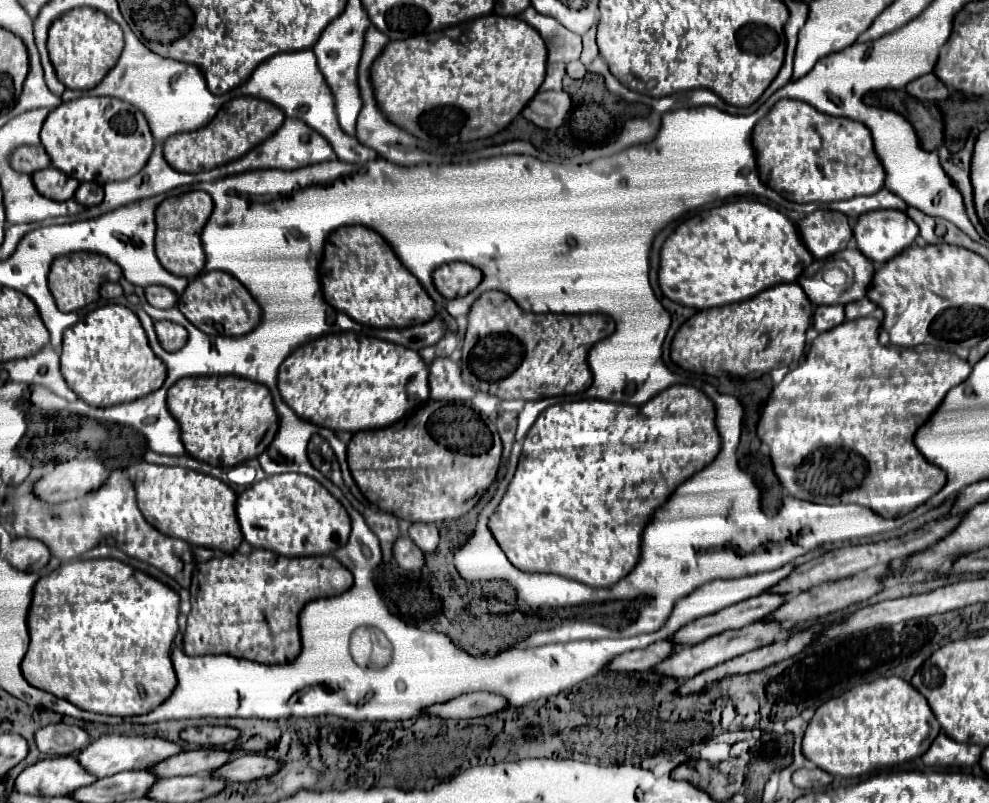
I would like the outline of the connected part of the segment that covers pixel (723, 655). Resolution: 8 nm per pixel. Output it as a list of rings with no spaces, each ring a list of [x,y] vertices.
[[[756,621],[752,625],[746,625],[744,629],[732,629],[732,631],[724,631],[716,637],[708,637],[696,645],[686,645],[686,647],[678,647],[672,657],[668,657],[666,661],[662,661],[660,665],[656,665],[656,671],[660,675],[666,675],[666,677],[678,677],[678,679],[690,679],[690,677],[696,677],[698,673],[706,671],[706,669],[712,669],[724,661],[730,661],[742,653],[748,653],[748,651],[754,651],[754,649],[760,649],[764,645],[770,645],[774,643],[774,637],[782,631],[782,623],[776,623],[776,621]]]

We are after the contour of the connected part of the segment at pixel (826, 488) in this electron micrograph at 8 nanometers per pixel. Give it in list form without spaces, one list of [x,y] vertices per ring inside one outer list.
[[[864,317],[864,319],[854,319],[854,321],[844,321],[840,323],[836,329],[830,329],[828,333],[822,333],[818,335],[810,349],[808,349],[808,355],[806,355],[806,361],[796,367],[794,371],[790,371],[786,375],[786,379],[782,383],[778,383],[764,407],[764,413],[760,417],[760,423],[758,423],[758,437],[762,443],[766,443],[770,447],[770,457],[772,457],[772,463],[774,463],[774,471],[778,475],[778,479],[782,481],[782,485],[786,487],[786,491],[798,499],[804,499],[804,501],[818,501],[818,503],[824,503],[824,505],[840,505],[840,503],[856,503],[856,505],[864,505],[876,513],[880,513],[882,517],[888,517],[888,519],[896,519],[900,515],[906,515],[910,511],[914,511],[916,507],[924,505],[930,497],[934,497],[942,485],[946,483],[946,473],[928,463],[924,459],[924,455],[916,449],[914,445],[914,433],[920,429],[920,425],[924,425],[924,421],[928,421],[928,417],[936,411],[936,407],[942,403],[942,399],[946,397],[946,393],[960,385],[962,381],[968,379],[968,375],[972,373],[972,367],[968,361],[956,357],[954,353],[938,353],[938,351],[922,351],[922,353],[916,353],[916,351],[910,351],[910,349],[890,349],[890,347],[884,347],[878,343],[878,329],[880,329],[880,321],[878,319],[870,319],[870,317]]]

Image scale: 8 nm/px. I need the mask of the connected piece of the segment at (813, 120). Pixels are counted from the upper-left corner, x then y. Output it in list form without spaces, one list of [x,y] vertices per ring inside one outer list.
[[[780,99],[770,115],[766,115],[752,133],[754,149],[758,151],[758,165],[762,181],[778,191],[788,201],[796,203],[830,203],[844,201],[858,195],[874,195],[884,187],[886,171],[880,165],[880,159],[874,151],[872,133],[864,123],[846,119],[846,117],[830,117],[826,113],[816,111],[812,105],[796,99]]]

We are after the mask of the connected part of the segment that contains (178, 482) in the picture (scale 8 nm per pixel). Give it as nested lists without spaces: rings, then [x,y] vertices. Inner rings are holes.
[[[146,461],[128,467],[128,475],[136,485],[140,511],[150,525],[160,529],[160,533],[168,533],[192,545],[218,549],[224,553],[236,551],[244,541],[236,515],[238,497],[220,479],[182,467],[162,467]]]

